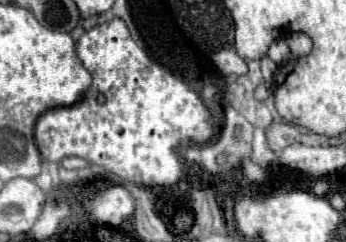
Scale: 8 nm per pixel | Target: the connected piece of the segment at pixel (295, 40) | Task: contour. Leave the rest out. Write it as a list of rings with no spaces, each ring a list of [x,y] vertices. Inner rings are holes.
[[[294,32],[288,36],[288,46],[290,46],[290,52],[294,56],[306,56],[312,52],[312,40],[308,38],[308,34],[304,32]]]

